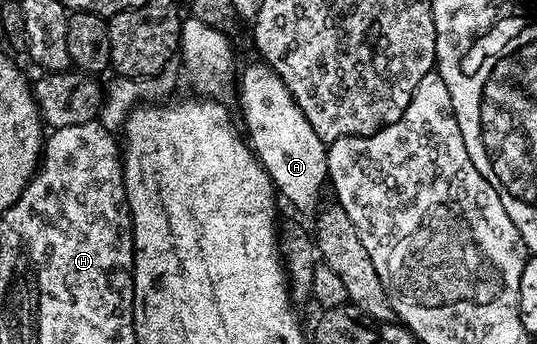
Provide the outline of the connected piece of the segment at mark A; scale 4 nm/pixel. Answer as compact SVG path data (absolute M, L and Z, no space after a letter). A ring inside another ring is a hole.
M259 64L246 66L244 74L238 77L247 144L283 200L285 197L296 209L315 210L321 204L320 192L329 184L328 145L318 139L318 131L310 127L310 119L306 119L302 107L298 107L294 95L275 69Z

